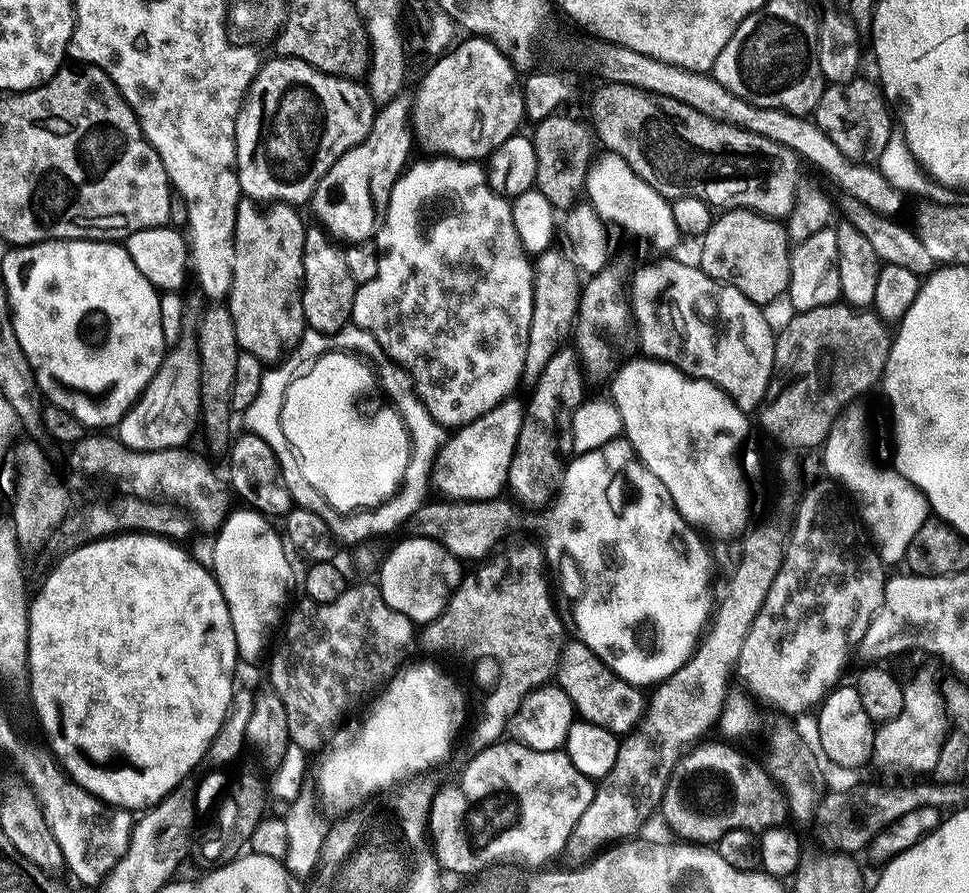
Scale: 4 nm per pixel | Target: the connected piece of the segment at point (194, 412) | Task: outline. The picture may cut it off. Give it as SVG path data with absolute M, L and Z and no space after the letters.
M184 334L165 351L164 360L158 366L154 378L146 386L146 390L140 393L132 409L120 419L118 425L118 438L127 448L133 448L136 452L153 452L154 450L166 450L167 448L183 448L189 442L192 431L197 431L200 424L200 355L196 345L196 337L192 334Z

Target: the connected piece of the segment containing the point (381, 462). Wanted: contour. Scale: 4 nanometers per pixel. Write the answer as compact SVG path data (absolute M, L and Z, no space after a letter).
M346 351L326 352L323 356L319 356L317 360L312 361L292 379L280 409L282 410L282 418L280 419L282 434L286 434L286 442L290 442L294 454L300 459L306 482L310 482L310 486L314 486L314 490L318 490L318 494L322 494L322 498L326 498L326 502L331 508L335 508L341 514L359 512L366 508L377 508L382 502L395 497L404 483L404 477L408 475L408 462L410 459L408 427L404 425L396 409L382 399L382 393L377 385L375 374L359 356Z

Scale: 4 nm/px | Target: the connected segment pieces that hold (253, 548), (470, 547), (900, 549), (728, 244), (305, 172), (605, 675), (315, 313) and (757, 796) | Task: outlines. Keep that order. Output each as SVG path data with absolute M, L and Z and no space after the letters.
M240 506L237 512L236 509L229 511L224 523L220 525L214 536L216 545L212 548L210 571L216 577L218 586L228 603L230 622L234 626L236 651L241 661L258 659L260 651L267 646L272 631L274 631L274 636L277 629L281 627L282 617L286 612L284 603L287 602L288 591L292 588L292 564L288 561L289 549L278 531L277 525L275 528L272 524L275 523L269 517L263 516L261 512L247 506Z
M504 498L478 501L431 501L418 509L410 519L410 532L413 536L429 536L446 546L459 560L470 558L475 562L485 559L504 536L516 524L515 505Z
M856 402L849 404L829 430L822 445L824 468L837 485L856 495L857 502L861 504L861 508L858 508L859 519L880 561L885 566L892 566L907 557L910 542L914 542L914 534L918 534L918 530L922 530L930 518L930 509L927 498L909 480L902 478L895 467L879 468L872 461L868 453L868 416L860 406Z
M748 208L724 210L713 219L710 230L699 241L698 266L707 276L737 288L750 302L769 306L783 297L790 282L790 243L779 219Z
M293 56L265 59L244 93L236 116L236 177L241 193L257 202L275 202L293 206L307 205L320 179L342 158L346 150L358 146L370 134L374 105L367 87L352 78L331 76Z
M579 638L569 639L561 647L554 680L569 696L575 715L579 719L589 720L594 726L602 726L617 734L627 734L644 717L645 693L640 693L643 691L637 685L621 680L611 672Z
M312 226L304 233L304 287L302 288L302 310L304 322L315 332L333 336L352 319L354 294L358 285L350 278L343 251L333 243L328 234L318 226Z
M700 742L695 746L689 747L687 751L680 757L674 766L671 774L668 775L668 781L664 786L664 793L660 796L660 807L658 809L659 815L664 815L664 820L668 823L668 828L673 832L673 837L679 838L684 842L691 842L694 844L702 844L705 846L715 845L722 837L730 830L746 830L753 834L764 832L768 828L779 828L785 823L786 817L789 815L788 805L785 801L784 794L780 790L780 785L768 775L767 767L755 764L752 760L743 760L738 753L735 752L733 745L728 742L724 744L704 744L708 742Z

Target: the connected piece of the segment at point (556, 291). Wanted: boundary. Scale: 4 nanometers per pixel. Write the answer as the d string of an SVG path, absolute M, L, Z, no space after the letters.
M547 250L537 255L534 260L532 281L534 282L534 310L530 318L530 338L526 346L526 362L524 363L523 383L535 385L536 379L546 370L546 362L554 358L554 354L565 343L564 340L573 335L576 323L576 311L580 309L582 276L571 255L555 250Z

